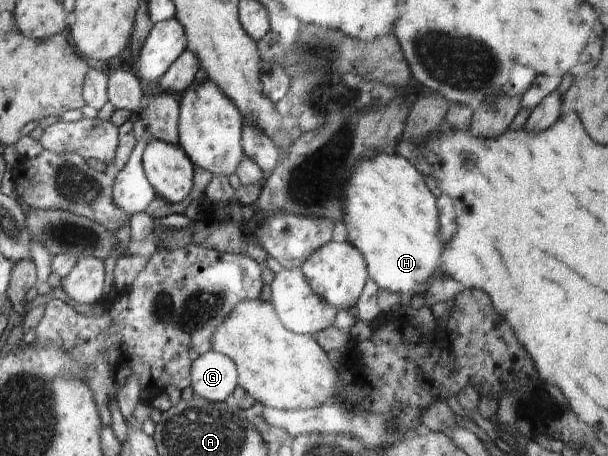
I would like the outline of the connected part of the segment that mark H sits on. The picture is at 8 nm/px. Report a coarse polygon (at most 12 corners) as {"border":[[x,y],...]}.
{"border":[[397,153],[348,173],[348,242],[379,288],[443,264],[436,201]]}

